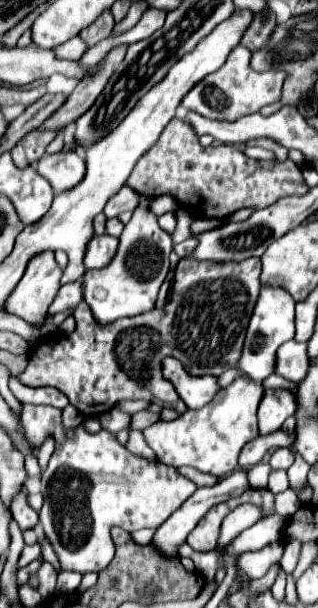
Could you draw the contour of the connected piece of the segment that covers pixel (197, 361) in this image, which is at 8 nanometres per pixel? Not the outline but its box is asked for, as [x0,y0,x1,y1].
[19,258,259,418]

